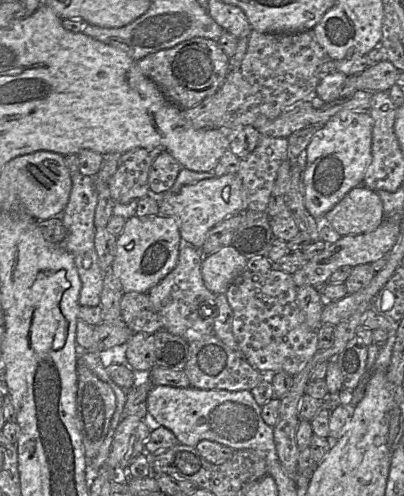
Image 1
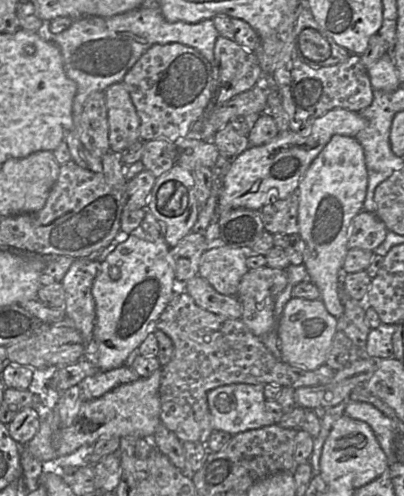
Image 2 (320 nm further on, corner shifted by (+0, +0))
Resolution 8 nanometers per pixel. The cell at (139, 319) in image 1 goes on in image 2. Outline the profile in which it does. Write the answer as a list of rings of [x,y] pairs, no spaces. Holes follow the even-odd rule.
[[[175,281],[173,295],[155,321],[154,328],[163,331],[171,338],[174,344],[174,354],[171,360],[161,367],[162,375],[159,387],[160,419],[166,428],[174,432],[182,443],[199,442],[206,446],[208,439],[214,432],[212,417],[207,403],[207,393],[211,389],[231,383],[272,383],[293,389],[319,386],[329,383],[336,372],[325,364],[315,370],[306,370],[278,360],[241,319],[228,318],[202,309],[183,288],[175,286]]]

